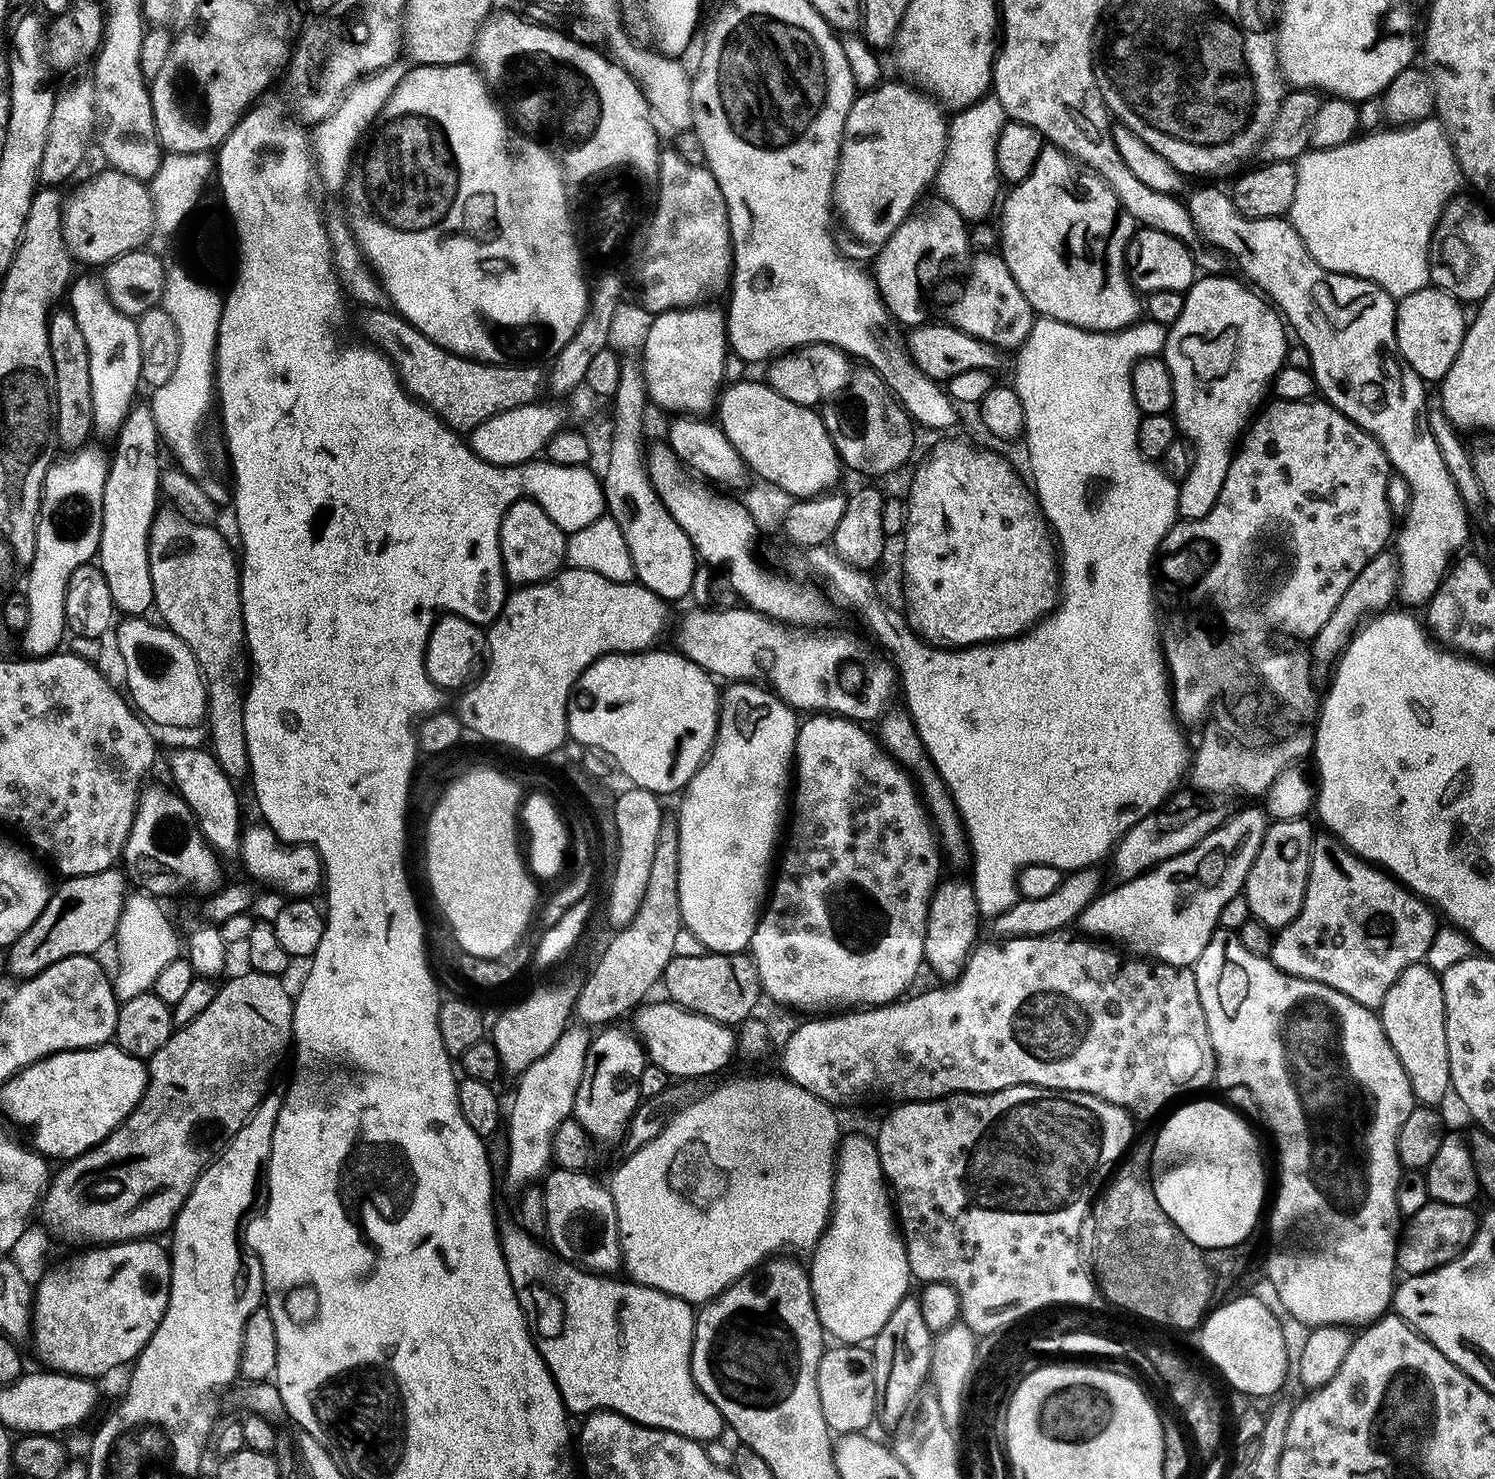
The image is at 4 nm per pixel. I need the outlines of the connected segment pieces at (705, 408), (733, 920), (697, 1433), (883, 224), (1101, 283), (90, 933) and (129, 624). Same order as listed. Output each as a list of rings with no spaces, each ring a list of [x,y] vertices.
[[[701,302],[690,308],[671,308],[652,317],[652,324],[642,347],[644,388],[653,405],[665,408],[671,414],[708,414],[718,404],[718,393],[724,380],[724,359],[730,356],[728,322],[723,307],[711,308],[711,303]]]
[[[732,682],[728,689],[719,693],[720,721],[716,723],[716,741],[704,759],[694,778],[683,789],[684,801],[680,804],[680,818],[678,825],[680,832],[680,857],[678,858],[678,902],[680,903],[683,927],[692,932],[694,938],[710,952],[739,952],[743,953],[751,945],[752,935],[756,929],[756,921],[762,912],[762,905],[766,900],[766,893],[770,888],[770,869],[774,864],[774,853],[778,848],[776,835],[781,835],[780,815],[786,812],[786,796],[784,800],[784,787],[789,787],[790,777],[794,772],[794,757],[796,754],[796,729],[798,727],[797,713],[786,703],[779,700],[775,692],[767,687],[751,682]]]
[[[501,1223],[498,1231],[511,1285],[528,1319],[532,1341],[542,1354],[569,1413],[617,1412],[636,1424],[682,1434],[691,1440],[721,1439],[720,1431],[726,1428],[722,1414],[714,1402],[702,1394],[692,1377],[692,1343],[696,1329],[693,1305],[657,1288],[624,1278],[616,1281],[611,1275],[590,1272],[571,1260],[564,1260],[519,1223]]]
[[[881,82],[868,91],[861,91],[846,114],[844,141],[840,143],[840,161],[836,164],[836,185],[832,187],[834,212],[844,219],[848,232],[856,241],[846,248],[847,255],[857,261],[871,261],[909,216],[913,215],[916,199],[924,187],[936,179],[936,171],[948,145],[949,121],[945,109],[929,93],[911,83]]]
[[[1045,146],[1038,154],[1038,162],[1034,162],[1034,170],[1007,190],[1008,197],[1000,212],[998,251],[1010,274],[1014,274],[1018,290],[1026,294],[1026,302],[1030,302],[1033,313],[1091,332],[1116,332],[1141,319],[1141,297],[1132,287],[1126,267],[1134,221],[1130,213],[1124,211],[1108,183],[1095,172],[1077,164],[1061,148]]]
[[[111,867],[98,874],[70,876],[63,883],[57,892],[55,889],[49,895],[42,914],[38,914],[32,925],[7,949],[8,968],[12,971],[9,973],[13,977],[36,976],[46,970],[46,966],[62,962],[62,958],[99,953],[99,948],[115,937],[126,899],[125,873]]]
[[[124,618],[116,632],[116,648],[124,659],[127,695],[137,713],[164,728],[192,728],[205,719],[208,695],[196,656],[169,628],[151,624],[148,618]]]

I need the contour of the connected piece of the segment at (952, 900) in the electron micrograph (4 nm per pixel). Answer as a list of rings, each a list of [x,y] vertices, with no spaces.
[[[941,879],[932,893],[932,901],[928,903],[924,964],[936,971],[940,982],[953,982],[959,978],[980,932],[980,908],[976,905],[978,893],[967,879],[964,880]]]

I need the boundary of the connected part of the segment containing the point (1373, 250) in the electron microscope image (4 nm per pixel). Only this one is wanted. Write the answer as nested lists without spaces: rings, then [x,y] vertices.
[[[1439,119],[1417,120],[1407,126],[1388,126],[1361,135],[1342,146],[1312,148],[1294,161],[1298,186],[1287,219],[1306,242],[1306,250],[1331,272],[1361,276],[1394,298],[1409,296],[1429,287],[1428,247],[1432,232],[1449,200],[1462,184],[1452,144]]]

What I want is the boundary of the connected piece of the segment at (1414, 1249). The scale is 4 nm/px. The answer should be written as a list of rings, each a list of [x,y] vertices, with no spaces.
[[[1430,1202],[1414,1214],[1403,1229],[1396,1246],[1396,1267],[1404,1276],[1417,1276],[1441,1268],[1463,1252],[1475,1236],[1478,1227],[1477,1213],[1462,1204]]]

